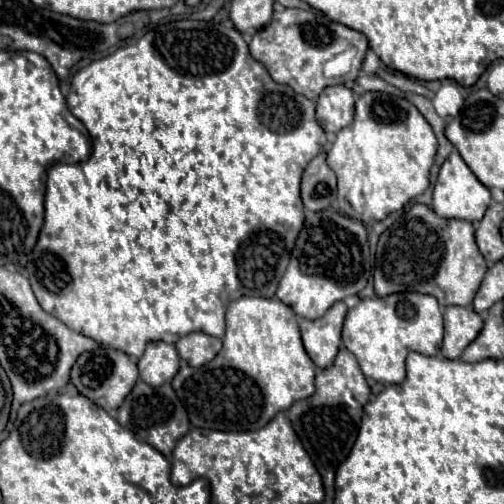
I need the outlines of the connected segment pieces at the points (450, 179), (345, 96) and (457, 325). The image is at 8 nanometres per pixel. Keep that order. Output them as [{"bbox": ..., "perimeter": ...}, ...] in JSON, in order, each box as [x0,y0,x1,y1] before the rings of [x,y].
[{"bbox":[433,151,491,221],"perimeter":[[[453,151],[445,163],[439,169],[437,175],[437,183],[433,187],[433,211],[439,217],[447,217],[447,219],[465,219],[465,221],[479,221],[485,213],[485,209],[491,203],[491,193],[489,189],[473,175],[473,171],[467,167],[467,163],[461,159],[461,155],[457,151]]]},{"bbox":[317,85,353,135],"perimeter":[[[329,85],[321,91],[317,101],[317,123],[327,135],[335,135],[353,121],[353,103],[353,91],[345,85]]]},{"bbox":[441,307,483,359],"perimeter":[[[447,307],[443,317],[445,317],[445,337],[441,355],[447,359],[459,359],[463,349],[483,329],[483,319],[471,307]]]}]

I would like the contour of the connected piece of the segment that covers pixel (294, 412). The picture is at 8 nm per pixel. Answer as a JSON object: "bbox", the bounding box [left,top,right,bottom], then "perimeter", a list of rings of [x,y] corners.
{"bbox":[285,347,369,501],"perimeter":[[[345,347],[339,349],[335,361],[331,367],[317,371],[315,377],[315,393],[309,399],[297,401],[291,405],[285,415],[293,423],[295,433],[299,435],[305,451],[313,459],[317,471],[323,477],[323,485],[327,491],[327,501],[333,499],[333,479],[335,469],[345,457],[349,455],[349,449],[353,447],[353,441],[357,437],[357,429],[361,423],[361,409],[369,401],[369,385],[359,369],[357,359],[353,353],[349,353]]]}

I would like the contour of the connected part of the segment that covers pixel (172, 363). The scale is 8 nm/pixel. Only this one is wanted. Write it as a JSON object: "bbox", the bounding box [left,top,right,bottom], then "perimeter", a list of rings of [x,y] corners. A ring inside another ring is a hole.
{"bbox":[139,341,179,385],"perimeter":[[[165,341],[147,343],[145,353],[139,359],[139,377],[149,385],[163,385],[173,379],[179,369],[179,353],[175,345]]]}

